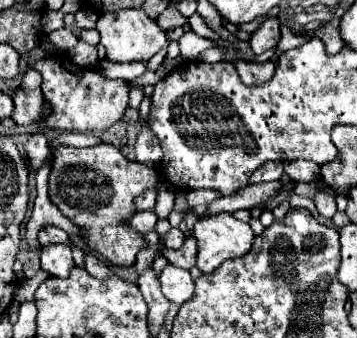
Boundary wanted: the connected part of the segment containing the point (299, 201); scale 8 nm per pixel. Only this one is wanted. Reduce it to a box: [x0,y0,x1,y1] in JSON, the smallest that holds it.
[290,197,340,231]

